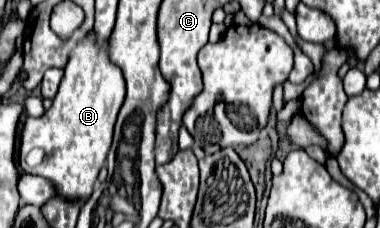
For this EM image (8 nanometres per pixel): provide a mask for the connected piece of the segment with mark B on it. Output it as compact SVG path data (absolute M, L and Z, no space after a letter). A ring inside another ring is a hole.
M91 30L83 40L77 42L73 54L69 56L53 106L41 118L27 118L25 122L19 152L19 164L23 172L51 180L57 186L59 196L65 196L67 200L87 200L107 158L113 126L123 100L125 78L121 68L109 58L109 40L101 40L95 30ZM33 148L45 150L43 162L35 168L25 162Z

